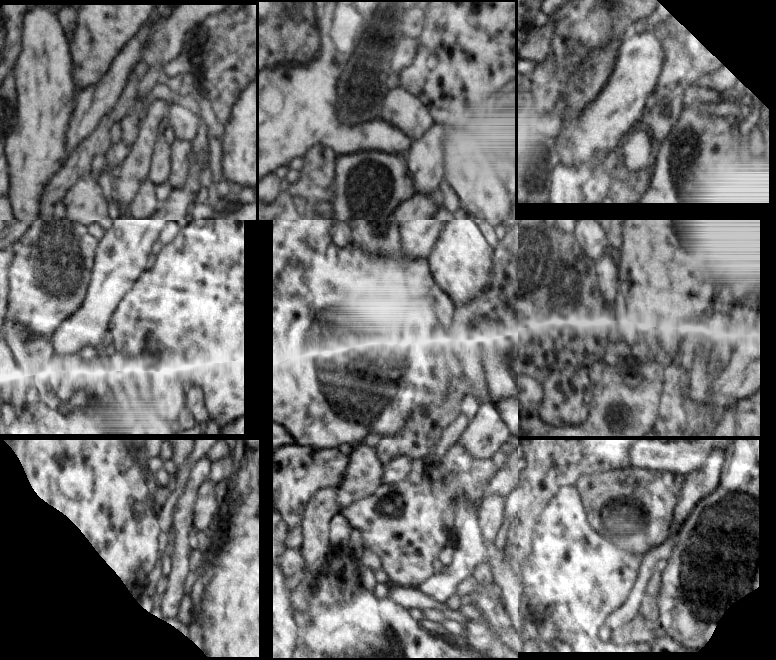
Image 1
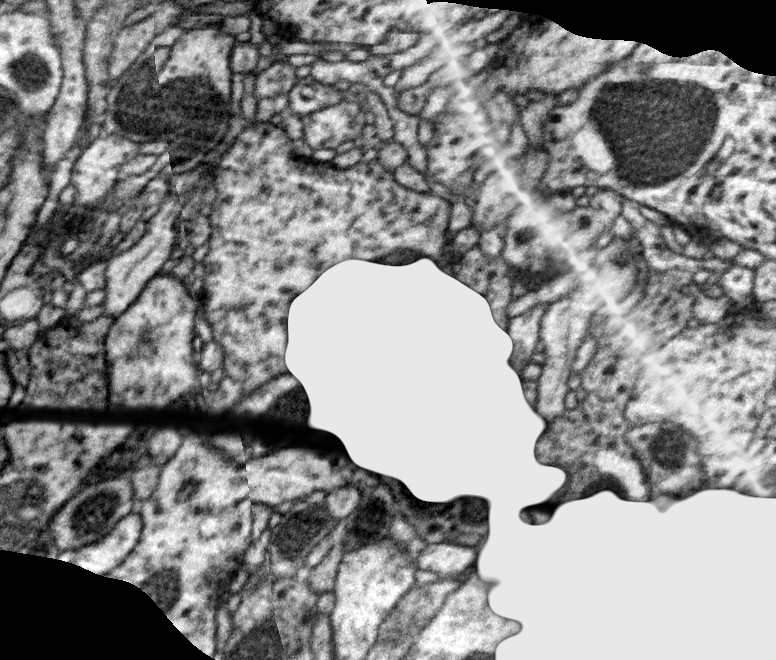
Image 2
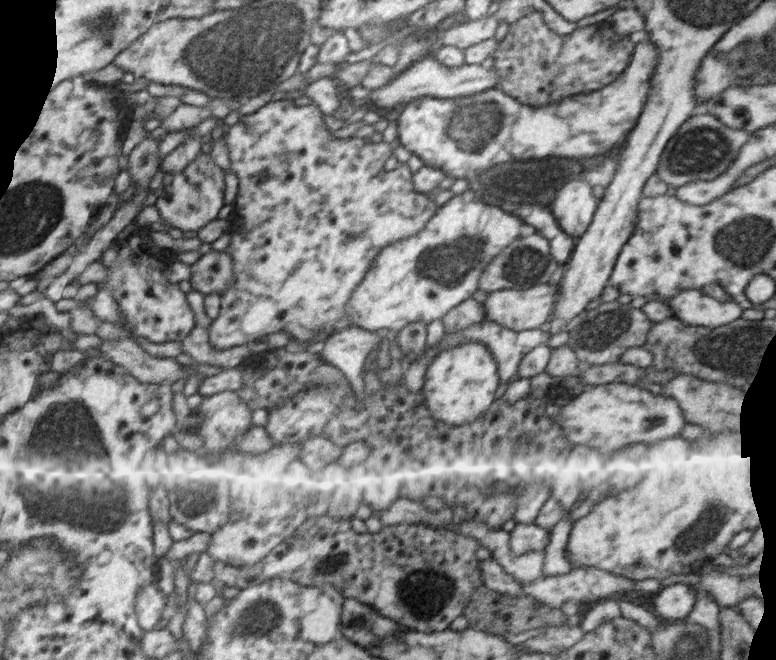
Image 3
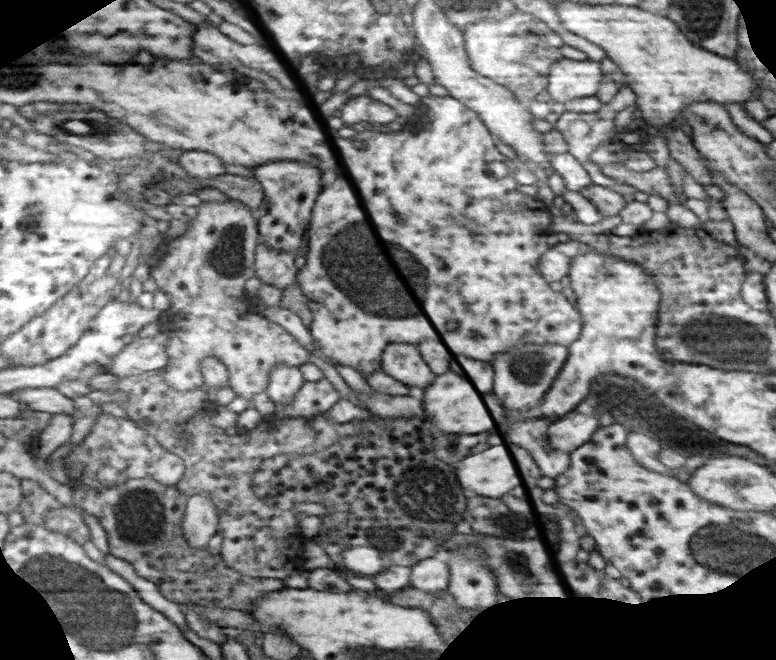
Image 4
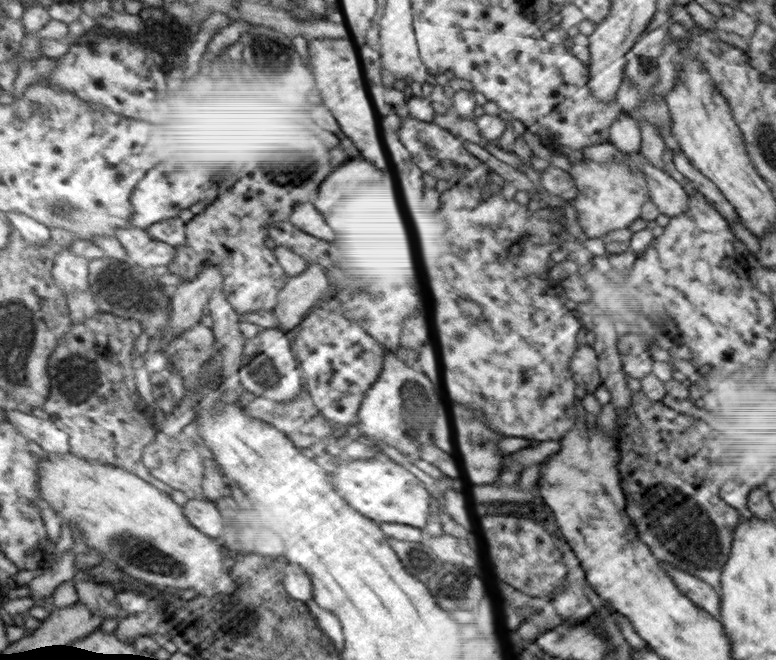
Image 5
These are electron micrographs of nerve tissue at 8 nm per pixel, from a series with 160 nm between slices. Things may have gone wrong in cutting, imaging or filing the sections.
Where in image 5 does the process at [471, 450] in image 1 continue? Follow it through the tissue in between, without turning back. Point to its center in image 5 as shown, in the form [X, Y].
[270, 369]

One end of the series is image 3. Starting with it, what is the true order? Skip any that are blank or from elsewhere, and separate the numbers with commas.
3, 2, 1, 4, 5

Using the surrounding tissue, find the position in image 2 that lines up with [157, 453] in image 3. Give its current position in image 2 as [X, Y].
[589, 199]

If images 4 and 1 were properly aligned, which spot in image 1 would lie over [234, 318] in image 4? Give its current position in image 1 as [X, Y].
[445, 486]

